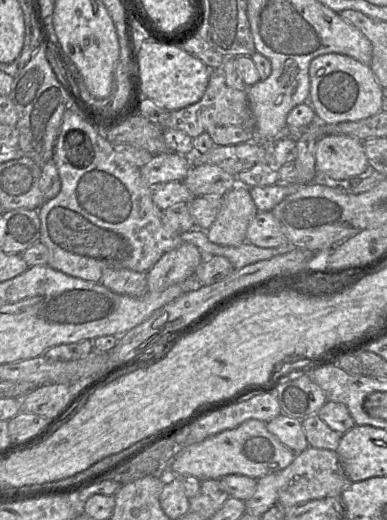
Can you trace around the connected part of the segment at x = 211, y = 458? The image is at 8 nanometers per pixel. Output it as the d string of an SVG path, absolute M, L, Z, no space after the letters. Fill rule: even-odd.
M250 419L234 429L184 447L171 461L170 469L176 475L190 475L200 481L221 480L227 475L242 475L258 480L269 474L280 473L294 461L295 456L296 453L268 431L266 423Z

